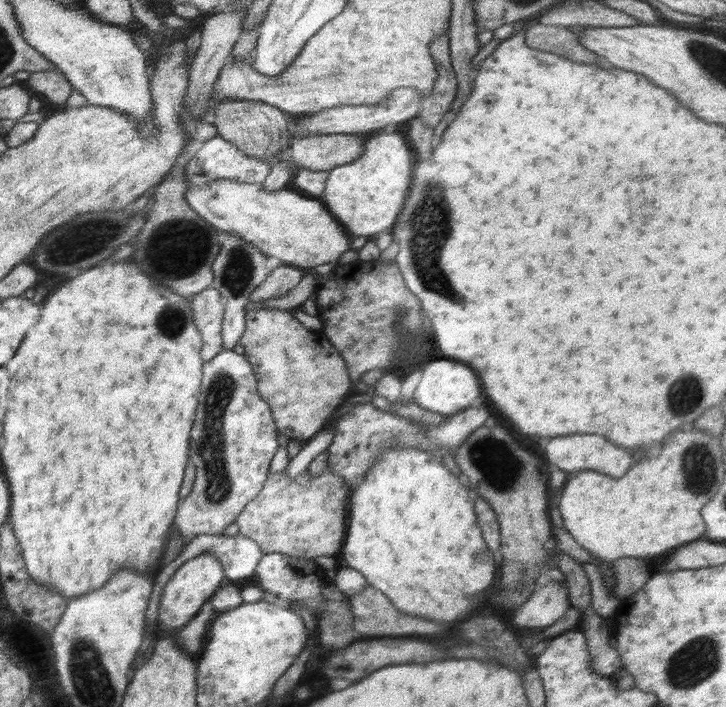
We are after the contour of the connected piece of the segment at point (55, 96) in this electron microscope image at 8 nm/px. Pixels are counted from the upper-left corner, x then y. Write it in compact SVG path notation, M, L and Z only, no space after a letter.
M55 70L30 73L25 85L33 93L46 96L54 104L65 104L74 90L64 74Z

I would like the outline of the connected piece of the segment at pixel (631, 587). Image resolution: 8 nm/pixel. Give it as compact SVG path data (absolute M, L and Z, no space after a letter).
M622 557L614 561L613 565L617 575L615 596L620 601L640 590L651 577L646 561L640 558Z

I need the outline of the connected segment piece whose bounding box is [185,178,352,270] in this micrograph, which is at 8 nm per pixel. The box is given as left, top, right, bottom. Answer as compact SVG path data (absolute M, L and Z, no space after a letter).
M217 178L202 186L187 185L185 199L198 216L206 219L216 229L222 232L232 233L236 237L243 238L257 246L260 252L272 258L274 263L293 265L300 269L313 270L322 264L333 264L334 268L340 263L340 256L351 248L352 238L345 228L332 216L331 212L322 203L320 198L305 196L301 192L290 191L282 188L276 192L270 192L258 184L244 184L228 178Z

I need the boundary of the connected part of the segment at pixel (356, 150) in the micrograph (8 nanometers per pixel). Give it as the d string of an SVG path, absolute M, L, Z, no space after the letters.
M371 132L294 137L288 155L299 168L316 172L329 171L361 156L364 152L363 144L370 137Z

